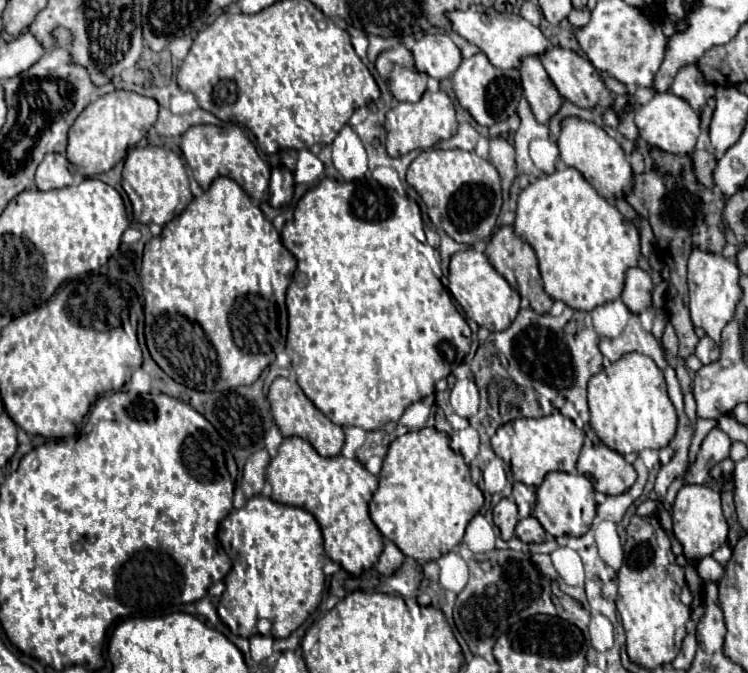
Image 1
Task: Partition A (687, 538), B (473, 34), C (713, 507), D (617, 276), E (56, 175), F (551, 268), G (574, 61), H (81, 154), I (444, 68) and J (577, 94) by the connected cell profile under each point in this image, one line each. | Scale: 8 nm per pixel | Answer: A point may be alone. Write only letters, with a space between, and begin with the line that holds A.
A C
B
D F
E
G J
H
I

